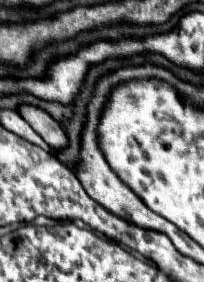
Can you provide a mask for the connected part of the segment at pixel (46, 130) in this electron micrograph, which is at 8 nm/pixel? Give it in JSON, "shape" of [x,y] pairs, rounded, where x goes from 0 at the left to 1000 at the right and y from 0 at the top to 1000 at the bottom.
{"shape":[[[88,372],[88,401],[157,443],[157,457],[167,457],[255,528],[304,528],[304,521],[324,521],[324,507],[333,507],[324,472],[304,465],[294,436],[275,436],[216,387],[167,379],[167,372]]]}

